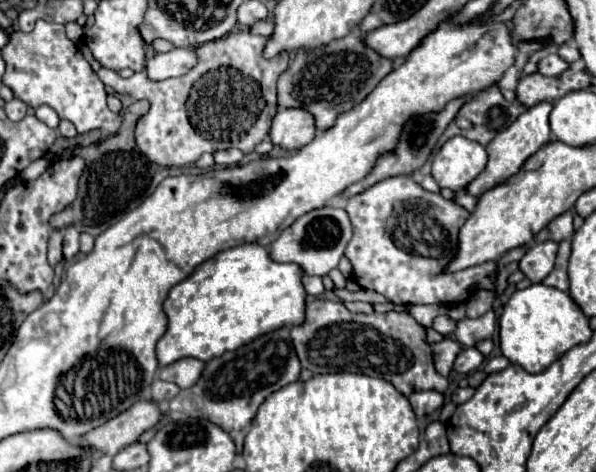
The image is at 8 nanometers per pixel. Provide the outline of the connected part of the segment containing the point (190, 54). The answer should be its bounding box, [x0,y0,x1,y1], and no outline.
[145,48,197,80]

